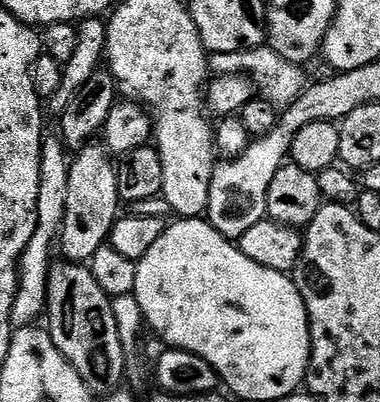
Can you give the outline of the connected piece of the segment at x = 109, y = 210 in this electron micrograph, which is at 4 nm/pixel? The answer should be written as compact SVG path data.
M90 142L72 157L69 166L69 185L67 186L67 206L65 207L65 220L61 223L59 237L59 252L70 263L88 263L96 251L107 244L113 226L119 219L117 204L122 203L117 185L117 164L108 148L101 142Z

